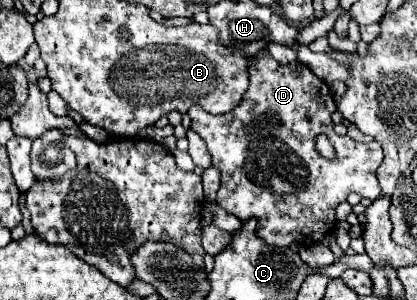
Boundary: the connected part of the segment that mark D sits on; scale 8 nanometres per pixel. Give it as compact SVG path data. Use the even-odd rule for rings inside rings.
M262 50L256 56L258 60L250 66L250 86L242 102L224 116L212 116L200 106L192 106L192 110L188 110L188 116L192 120L190 130L194 130L206 142L212 156L212 166L220 170L222 182L216 202L226 212L234 214L242 222L248 218L258 218L262 222L262 240L270 246L290 246L292 242L308 244L308 240L318 242L334 230L336 206L344 202L350 192L356 192L370 200L376 200L380 196L376 170L382 164L382 146L378 142L354 142L352 138L338 136L334 132L330 116L336 110L336 102L328 84L318 80L318 76L308 66L300 62L282 66L268 54L268 50ZM318 134L326 134L334 144L334 160L318 154L314 140Z

